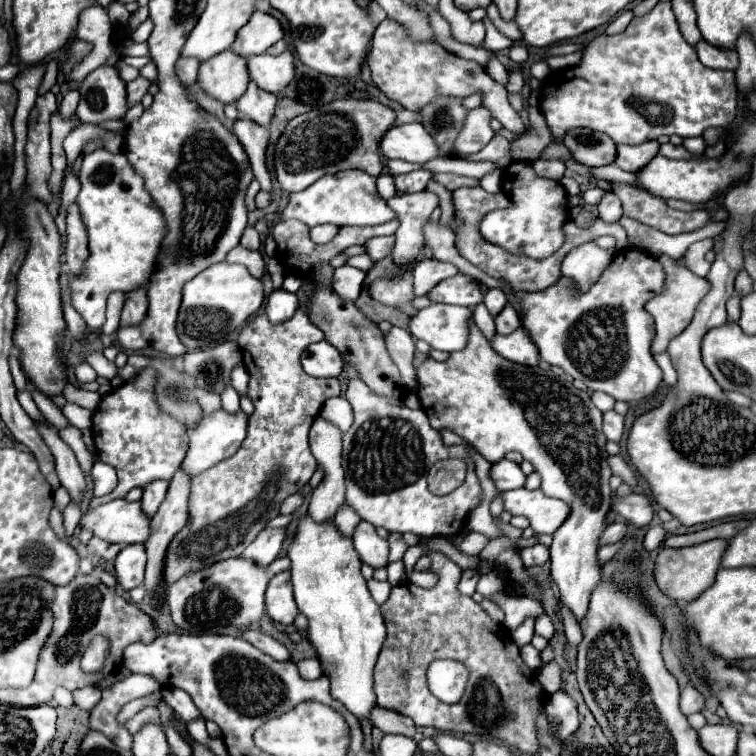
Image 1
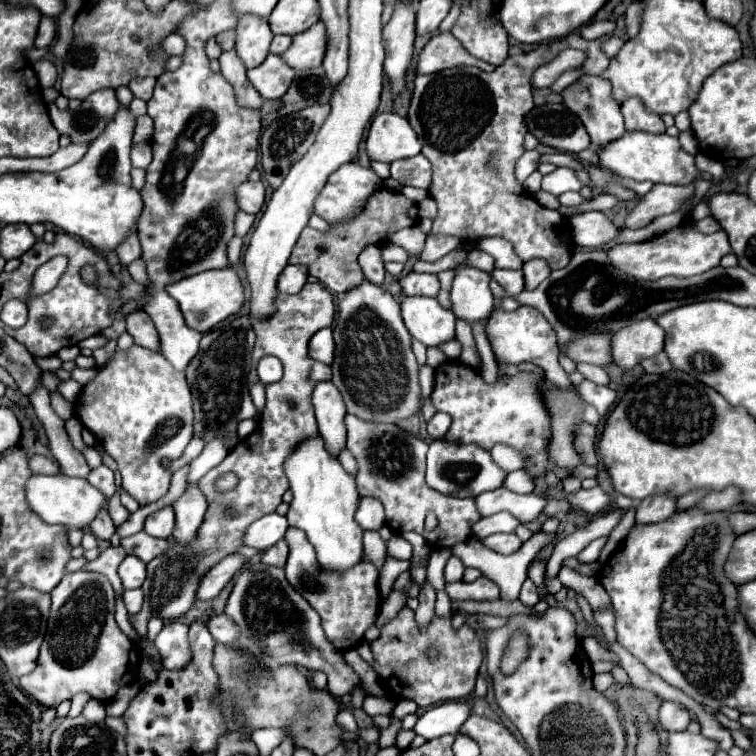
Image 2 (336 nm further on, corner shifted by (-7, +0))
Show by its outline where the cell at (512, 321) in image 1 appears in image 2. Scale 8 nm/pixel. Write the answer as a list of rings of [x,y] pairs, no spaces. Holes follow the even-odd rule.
[[[531,260],[523,264],[523,274],[525,274],[525,290],[535,290],[551,274],[551,268],[543,260]]]

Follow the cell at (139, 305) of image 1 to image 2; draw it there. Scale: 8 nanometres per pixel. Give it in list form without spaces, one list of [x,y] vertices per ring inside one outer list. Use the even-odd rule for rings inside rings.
[[[131,230],[131,234],[121,242],[121,246],[117,248],[117,256],[121,264],[131,264],[135,258],[141,256],[141,246],[139,246],[139,238],[135,230]]]

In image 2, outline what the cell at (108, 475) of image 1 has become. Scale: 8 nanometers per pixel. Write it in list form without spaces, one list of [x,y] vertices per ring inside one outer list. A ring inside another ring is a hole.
[[[101,464],[99,468],[95,468],[95,470],[89,472],[87,482],[91,482],[91,486],[95,486],[97,490],[101,490],[105,498],[111,498],[111,496],[115,494],[115,490],[117,490],[113,470],[109,470],[109,468],[103,466],[103,464]]]

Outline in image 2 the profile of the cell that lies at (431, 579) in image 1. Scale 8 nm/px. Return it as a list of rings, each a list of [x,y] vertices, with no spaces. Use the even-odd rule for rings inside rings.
[[[451,556],[447,560],[447,566],[445,566],[445,582],[457,582],[457,580],[461,580],[463,578],[463,570],[465,570],[463,562],[459,562],[459,558]]]

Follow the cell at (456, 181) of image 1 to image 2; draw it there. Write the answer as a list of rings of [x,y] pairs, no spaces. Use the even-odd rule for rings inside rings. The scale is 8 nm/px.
[[[387,188],[375,190],[371,198],[367,198],[367,206],[363,206],[363,214],[351,218],[351,222],[341,222],[339,226],[329,226],[327,232],[319,232],[315,228],[303,228],[289,264],[303,264],[309,268],[309,274],[319,278],[323,286],[331,292],[343,294],[345,290],[363,282],[363,272],[357,268],[357,256],[367,244],[381,244],[385,234],[397,232],[401,228],[417,224],[417,204],[407,200],[401,192],[393,192]]]

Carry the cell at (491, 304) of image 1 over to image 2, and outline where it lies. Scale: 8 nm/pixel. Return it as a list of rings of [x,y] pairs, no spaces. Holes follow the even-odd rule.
[[[495,268],[491,272],[491,276],[507,290],[507,294],[515,296],[519,292],[523,292],[523,272],[521,270],[503,270],[503,268]]]

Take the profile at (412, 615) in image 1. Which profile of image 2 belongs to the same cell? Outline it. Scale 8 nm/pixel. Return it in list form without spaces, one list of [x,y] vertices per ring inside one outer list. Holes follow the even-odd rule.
[[[407,606],[381,628],[381,636],[371,642],[371,650],[381,684],[387,686],[395,698],[411,698],[421,708],[469,696],[473,692],[477,670],[483,662],[481,642],[469,626],[463,624],[459,630],[453,630],[449,618],[435,616],[435,622],[431,622],[427,632],[419,632],[415,614]],[[429,646],[439,646],[439,658],[435,662],[429,662],[427,658]]]

